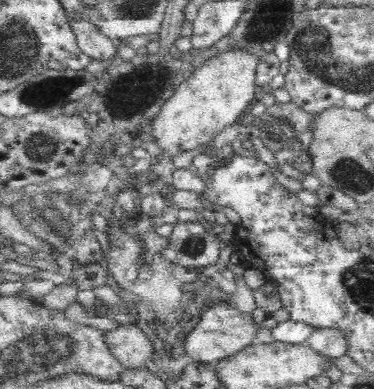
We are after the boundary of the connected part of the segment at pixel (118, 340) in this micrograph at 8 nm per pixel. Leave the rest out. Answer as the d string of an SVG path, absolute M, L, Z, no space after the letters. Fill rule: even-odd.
M134 324L118 325L100 333L108 350L124 365L124 368L146 367L145 360L153 353L152 341Z

